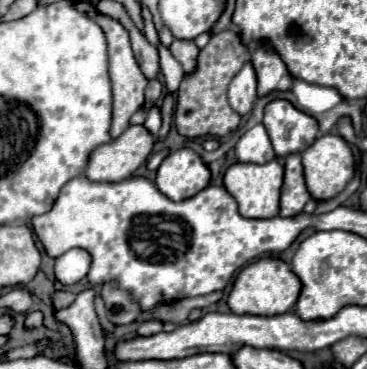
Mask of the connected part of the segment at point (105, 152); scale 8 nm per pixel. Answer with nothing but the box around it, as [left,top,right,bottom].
[86,126,154,182]

